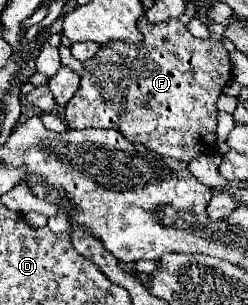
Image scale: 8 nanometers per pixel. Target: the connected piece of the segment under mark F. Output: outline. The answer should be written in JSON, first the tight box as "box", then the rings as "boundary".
{"box":[65,17,231,161],"boundary":[[[143,17],[139,19],[139,31],[143,33],[143,43],[133,45],[113,41],[103,45],[93,59],[83,63],[85,71],[81,75],[81,85],[65,107],[65,123],[69,129],[117,129],[125,135],[127,141],[141,143],[151,151],[159,151],[159,155],[167,155],[179,161],[191,161],[201,153],[213,151],[217,129],[215,105],[223,87],[231,81],[227,49],[219,41],[193,37],[179,19],[149,23],[147,17]]]}

